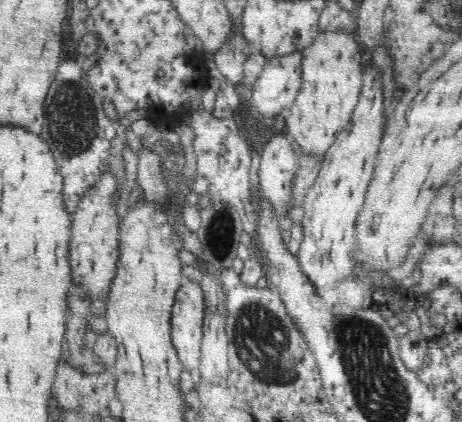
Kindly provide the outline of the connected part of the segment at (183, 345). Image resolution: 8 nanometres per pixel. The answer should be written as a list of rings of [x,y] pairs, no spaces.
[[[182,282],[171,308],[171,335],[185,374],[196,371],[201,357],[205,302],[200,285]]]

